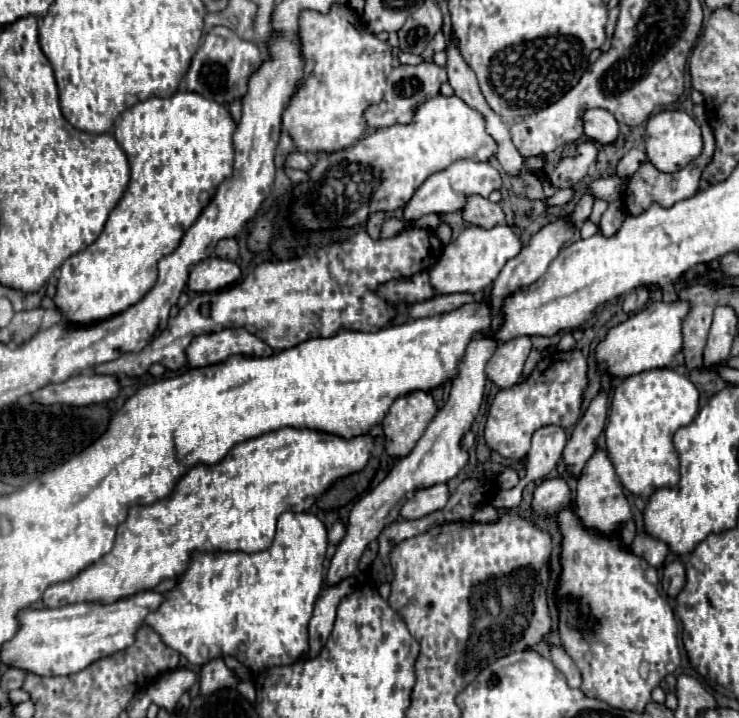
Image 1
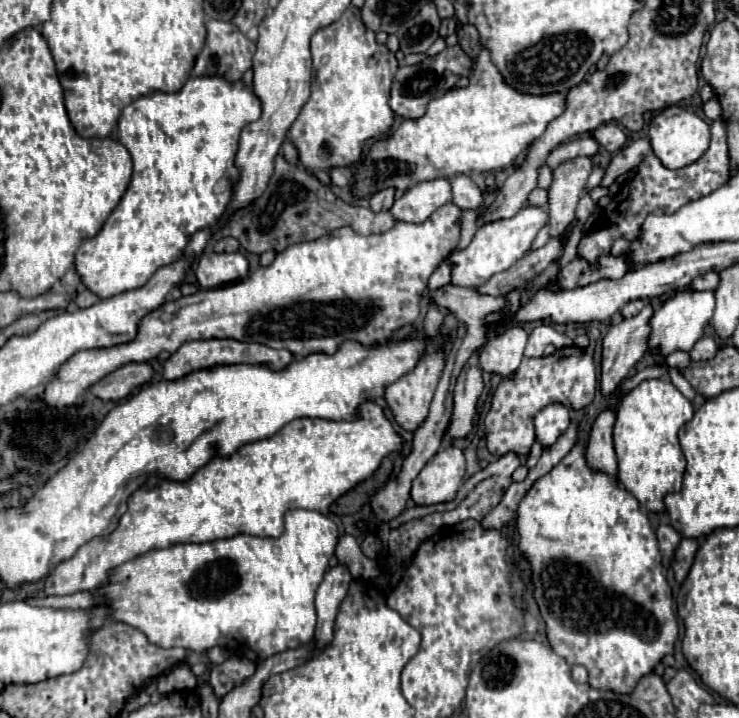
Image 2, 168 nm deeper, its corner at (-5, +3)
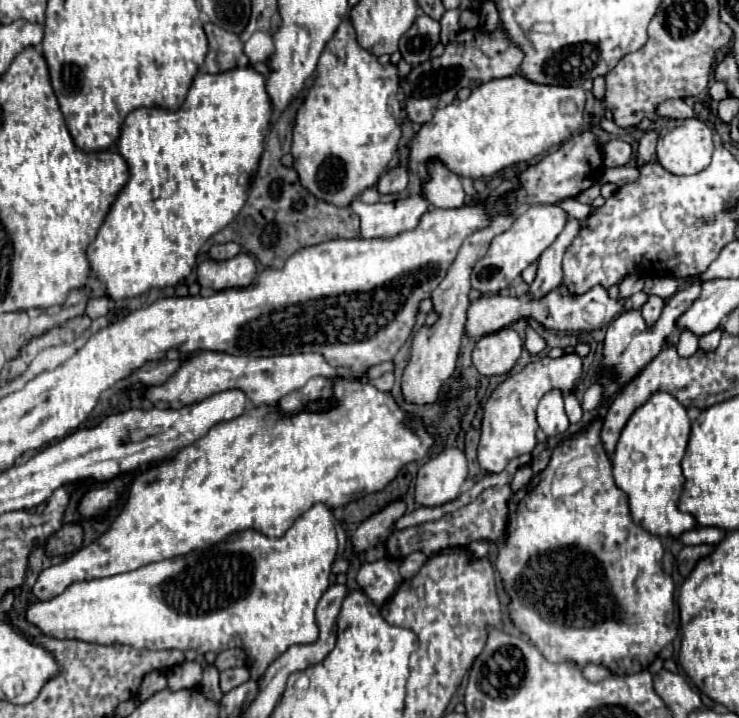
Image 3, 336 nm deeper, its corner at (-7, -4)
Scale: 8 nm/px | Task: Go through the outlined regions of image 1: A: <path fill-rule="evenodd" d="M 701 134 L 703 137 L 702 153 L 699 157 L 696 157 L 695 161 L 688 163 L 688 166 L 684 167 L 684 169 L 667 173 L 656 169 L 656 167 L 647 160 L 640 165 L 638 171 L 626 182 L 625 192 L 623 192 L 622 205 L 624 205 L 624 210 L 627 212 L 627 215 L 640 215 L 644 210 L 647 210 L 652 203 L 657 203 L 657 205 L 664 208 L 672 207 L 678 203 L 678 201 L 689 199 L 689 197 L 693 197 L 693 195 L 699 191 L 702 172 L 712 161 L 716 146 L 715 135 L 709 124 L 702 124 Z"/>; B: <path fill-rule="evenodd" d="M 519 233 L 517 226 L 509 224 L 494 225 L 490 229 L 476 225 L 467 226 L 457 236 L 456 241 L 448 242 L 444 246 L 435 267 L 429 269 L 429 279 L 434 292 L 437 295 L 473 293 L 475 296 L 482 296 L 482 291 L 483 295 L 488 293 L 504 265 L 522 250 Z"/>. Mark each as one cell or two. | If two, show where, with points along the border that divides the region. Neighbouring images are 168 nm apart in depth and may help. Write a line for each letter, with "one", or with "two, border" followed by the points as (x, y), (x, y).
A: one
B: one

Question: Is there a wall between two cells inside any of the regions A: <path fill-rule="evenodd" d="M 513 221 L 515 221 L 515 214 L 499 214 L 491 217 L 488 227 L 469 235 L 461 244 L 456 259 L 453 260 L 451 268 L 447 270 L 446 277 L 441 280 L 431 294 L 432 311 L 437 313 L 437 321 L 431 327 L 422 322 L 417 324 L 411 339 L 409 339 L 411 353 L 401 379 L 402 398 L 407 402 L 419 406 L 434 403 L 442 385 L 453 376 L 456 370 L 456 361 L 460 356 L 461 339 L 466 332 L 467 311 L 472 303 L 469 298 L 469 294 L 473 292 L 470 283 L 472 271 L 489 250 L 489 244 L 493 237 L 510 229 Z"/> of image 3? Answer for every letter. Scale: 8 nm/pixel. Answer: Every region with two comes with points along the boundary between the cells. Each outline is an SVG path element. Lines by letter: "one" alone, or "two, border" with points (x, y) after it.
A: one

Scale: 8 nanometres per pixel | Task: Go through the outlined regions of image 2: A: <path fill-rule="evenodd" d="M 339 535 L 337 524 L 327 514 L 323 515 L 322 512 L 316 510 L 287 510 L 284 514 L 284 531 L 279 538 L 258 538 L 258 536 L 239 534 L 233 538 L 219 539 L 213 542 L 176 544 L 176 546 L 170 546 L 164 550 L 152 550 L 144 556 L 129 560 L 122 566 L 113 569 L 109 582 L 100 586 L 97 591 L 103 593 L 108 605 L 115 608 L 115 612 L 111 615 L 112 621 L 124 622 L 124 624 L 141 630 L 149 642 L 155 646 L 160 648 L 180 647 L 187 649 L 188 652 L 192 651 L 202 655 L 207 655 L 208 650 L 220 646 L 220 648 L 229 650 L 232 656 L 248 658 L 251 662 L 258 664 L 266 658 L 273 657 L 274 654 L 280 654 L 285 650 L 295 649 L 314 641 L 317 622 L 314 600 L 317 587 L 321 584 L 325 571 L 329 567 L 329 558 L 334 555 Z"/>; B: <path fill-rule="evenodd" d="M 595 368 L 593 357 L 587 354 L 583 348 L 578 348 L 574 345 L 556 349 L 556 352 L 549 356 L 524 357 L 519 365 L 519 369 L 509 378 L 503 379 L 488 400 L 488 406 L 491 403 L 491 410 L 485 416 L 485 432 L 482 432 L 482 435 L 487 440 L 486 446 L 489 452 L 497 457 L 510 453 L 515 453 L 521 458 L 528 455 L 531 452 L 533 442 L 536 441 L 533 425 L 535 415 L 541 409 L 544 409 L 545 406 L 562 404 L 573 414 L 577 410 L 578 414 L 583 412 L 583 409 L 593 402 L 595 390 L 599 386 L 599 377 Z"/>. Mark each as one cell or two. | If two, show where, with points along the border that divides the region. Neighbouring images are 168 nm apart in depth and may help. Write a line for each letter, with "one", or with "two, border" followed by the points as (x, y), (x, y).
A: one
B: one

